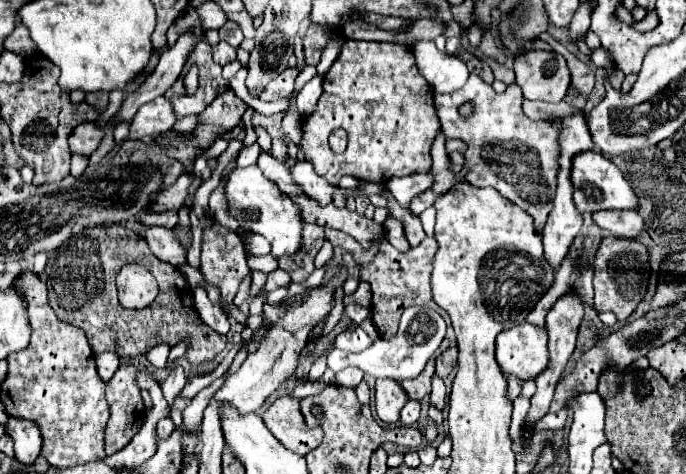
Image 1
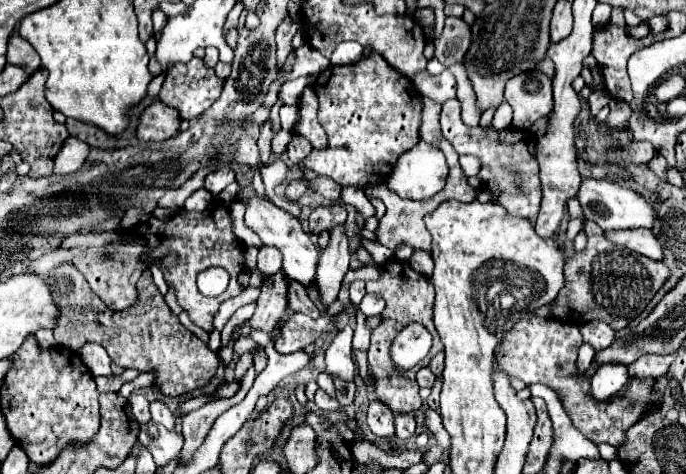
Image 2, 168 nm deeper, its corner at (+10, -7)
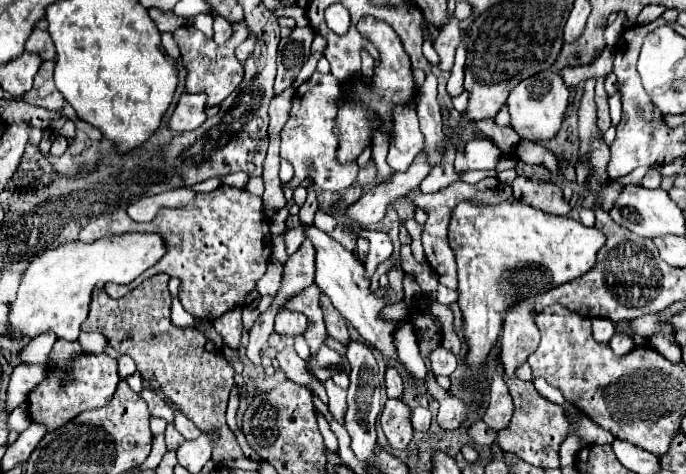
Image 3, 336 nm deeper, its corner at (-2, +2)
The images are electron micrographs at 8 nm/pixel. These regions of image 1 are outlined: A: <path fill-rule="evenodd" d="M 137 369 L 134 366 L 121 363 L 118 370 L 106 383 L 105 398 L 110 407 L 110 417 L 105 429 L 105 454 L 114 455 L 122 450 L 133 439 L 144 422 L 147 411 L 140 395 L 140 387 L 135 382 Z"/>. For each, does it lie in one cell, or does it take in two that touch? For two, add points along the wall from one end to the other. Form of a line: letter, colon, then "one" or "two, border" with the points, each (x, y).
A: one

